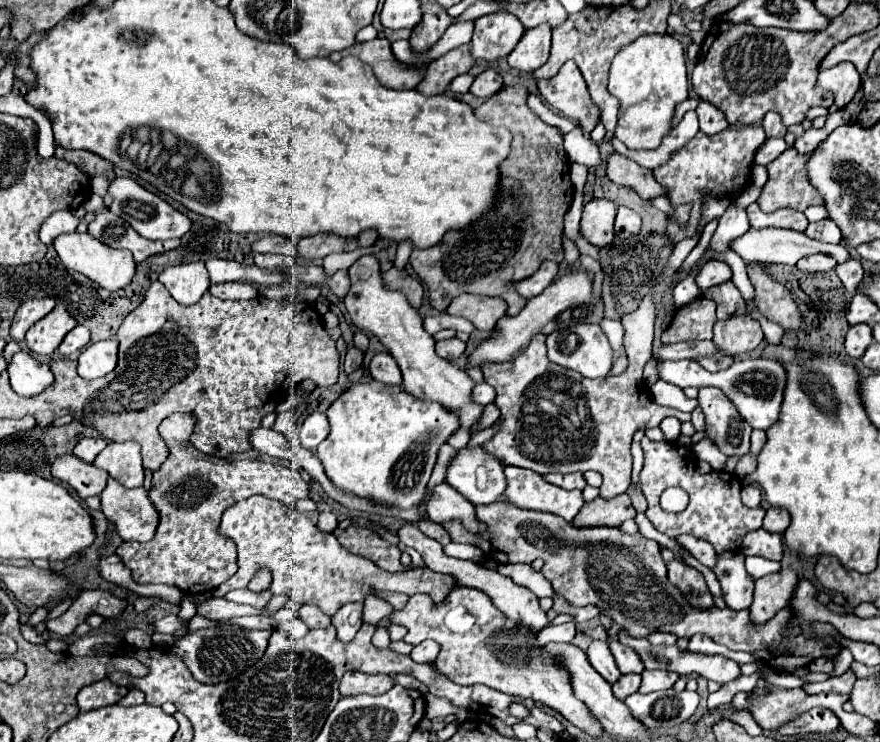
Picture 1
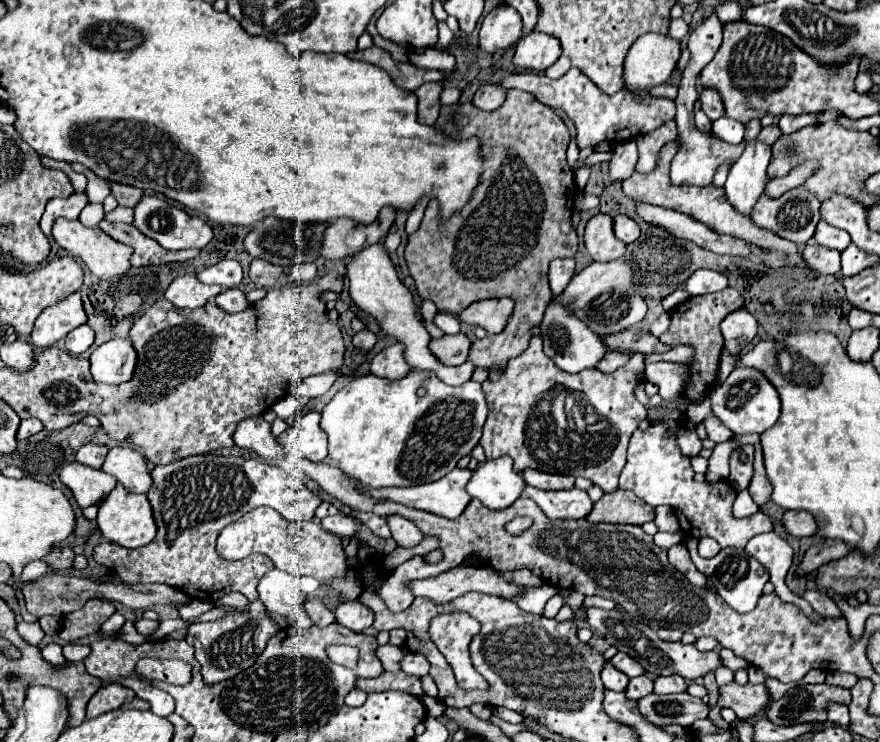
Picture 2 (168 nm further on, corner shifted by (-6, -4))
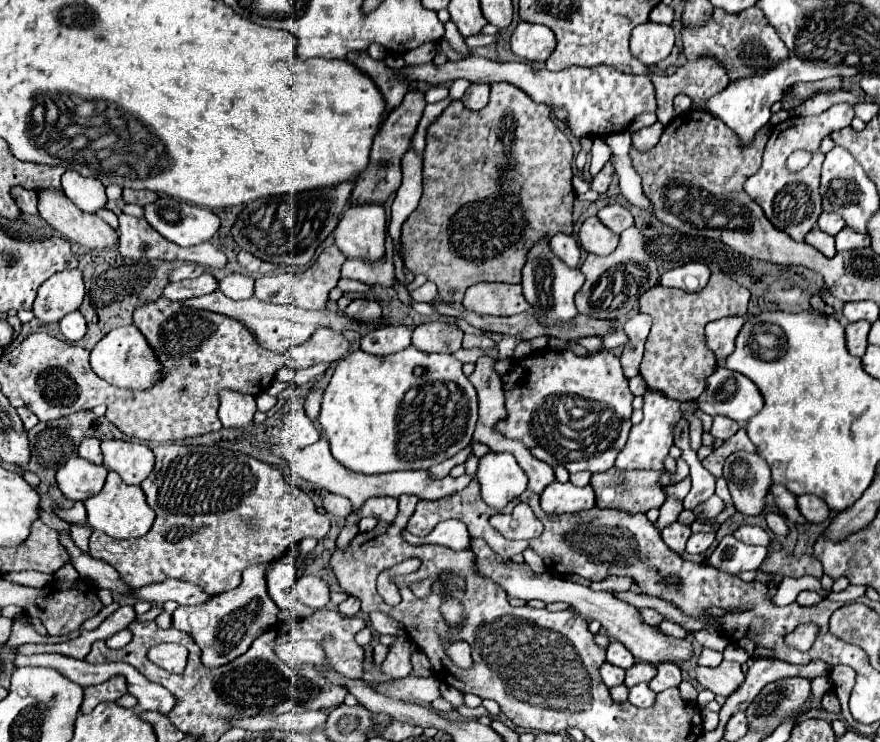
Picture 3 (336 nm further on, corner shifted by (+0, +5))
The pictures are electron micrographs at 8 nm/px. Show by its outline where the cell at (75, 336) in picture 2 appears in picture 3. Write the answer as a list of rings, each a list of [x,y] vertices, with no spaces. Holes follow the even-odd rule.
[[[74,311],[60,321],[60,331],[66,341],[76,343],[86,335],[86,319],[82,317],[80,311]]]

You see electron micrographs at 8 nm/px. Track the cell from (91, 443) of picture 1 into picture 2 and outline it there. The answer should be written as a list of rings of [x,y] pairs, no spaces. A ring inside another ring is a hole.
[[[84,444],[84,446],[78,450],[76,460],[78,460],[80,464],[92,466],[92,468],[102,468],[106,454],[108,454],[108,446],[100,446],[100,444]]]

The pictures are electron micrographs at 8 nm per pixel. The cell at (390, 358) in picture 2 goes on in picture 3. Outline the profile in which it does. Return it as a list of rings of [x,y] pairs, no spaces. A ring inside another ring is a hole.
[[[386,325],[382,329],[376,329],[372,333],[368,333],[362,343],[360,349],[372,355],[390,355],[390,353],[398,353],[402,349],[406,349],[410,345],[410,337],[412,331],[404,325]]]

